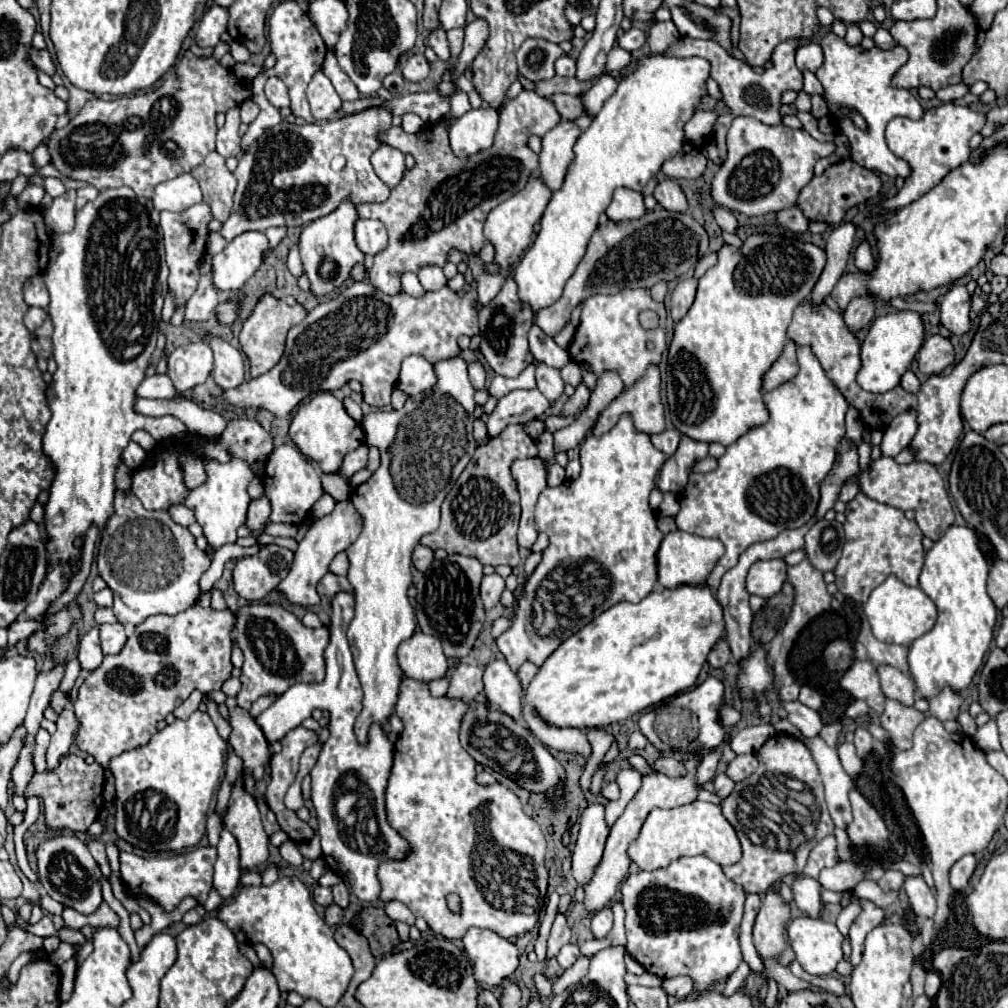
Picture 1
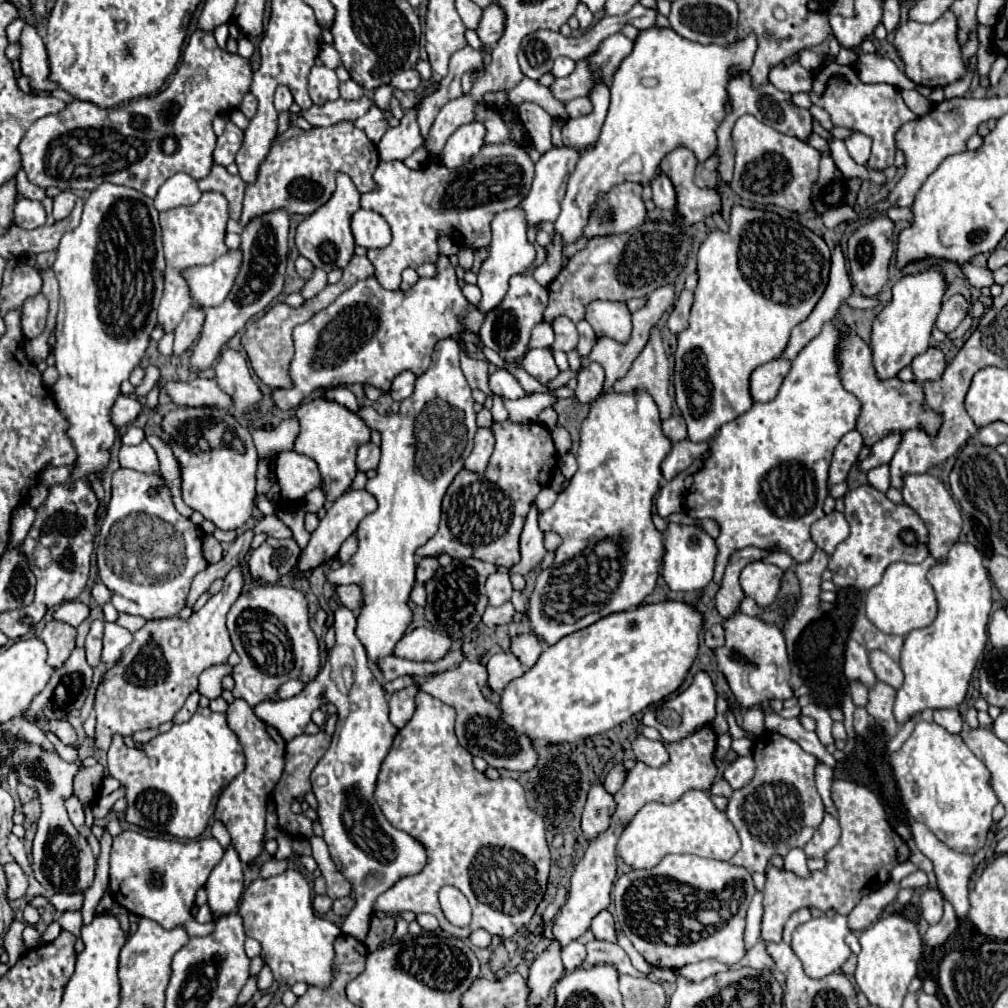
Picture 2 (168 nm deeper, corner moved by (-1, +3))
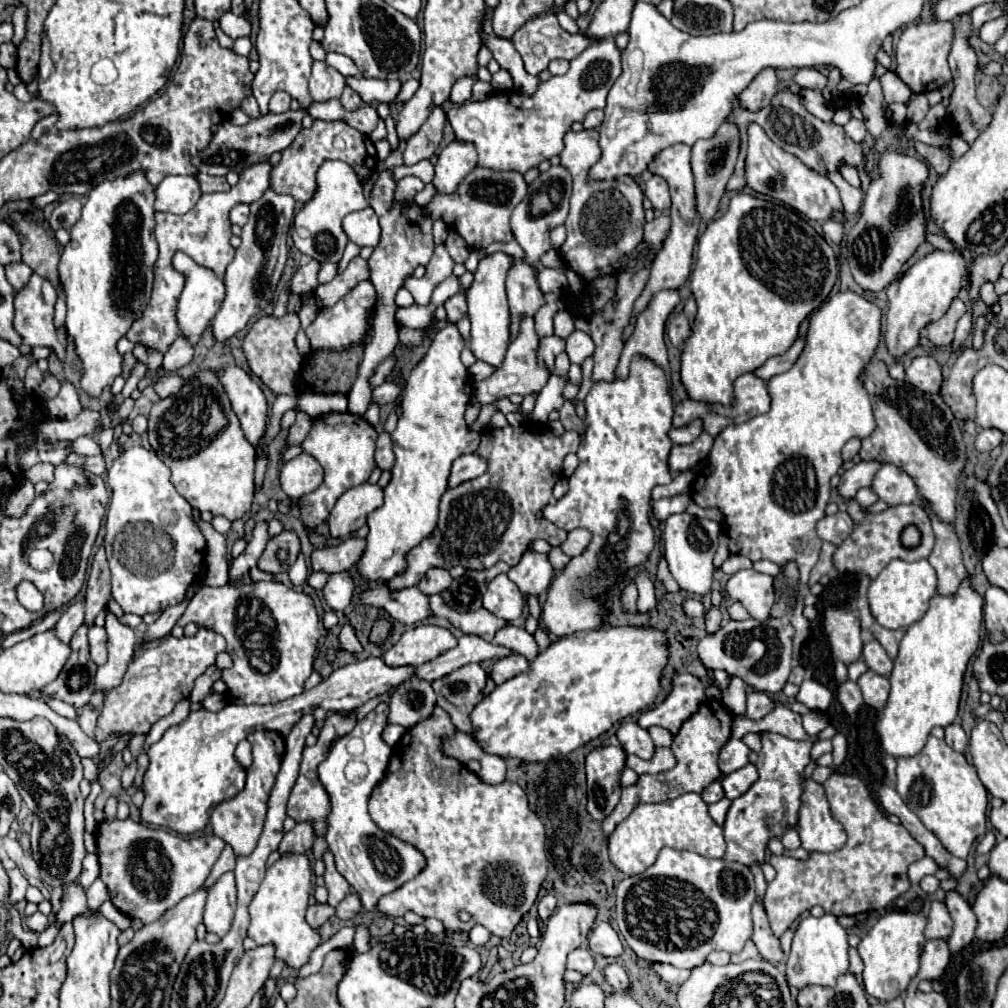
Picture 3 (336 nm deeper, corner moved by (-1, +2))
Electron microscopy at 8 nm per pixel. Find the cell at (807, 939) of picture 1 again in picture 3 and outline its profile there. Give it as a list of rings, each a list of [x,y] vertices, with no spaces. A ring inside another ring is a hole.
[[[824,915],[820,919],[806,917],[800,921],[792,949],[786,961],[786,979],[792,987],[800,989],[802,985],[830,985],[836,983],[836,977],[848,971],[848,931],[840,925],[838,917]]]

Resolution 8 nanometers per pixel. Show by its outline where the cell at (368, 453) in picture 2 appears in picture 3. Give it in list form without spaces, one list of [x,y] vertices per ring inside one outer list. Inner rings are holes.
[[[380,433],[378,441],[376,441],[376,465],[380,469],[390,469],[394,463],[394,451],[392,451],[392,441],[388,433]]]

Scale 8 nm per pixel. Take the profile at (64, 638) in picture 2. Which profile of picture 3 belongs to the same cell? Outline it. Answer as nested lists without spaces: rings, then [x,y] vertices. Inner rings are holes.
[[[78,601],[78,603],[72,603],[64,613],[62,617],[58,619],[58,623],[54,625],[54,633],[56,637],[62,641],[62,643],[70,643],[72,635],[76,633],[76,629],[82,625],[84,621],[84,603]]]

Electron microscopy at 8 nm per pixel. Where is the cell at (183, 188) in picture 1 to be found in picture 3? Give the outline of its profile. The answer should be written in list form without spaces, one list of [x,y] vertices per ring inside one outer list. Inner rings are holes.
[[[170,175],[156,187],[154,209],[168,211],[174,215],[184,215],[196,205],[200,195],[202,191],[198,187],[196,177]]]

